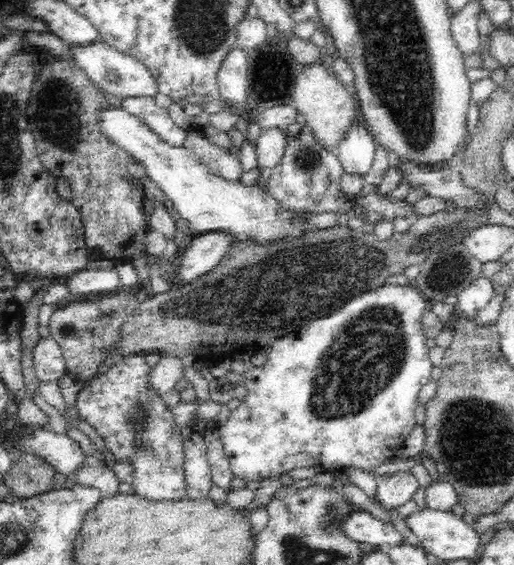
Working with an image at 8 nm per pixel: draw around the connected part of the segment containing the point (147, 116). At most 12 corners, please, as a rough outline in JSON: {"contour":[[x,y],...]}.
{"contour":[[153,97],[122,107],[171,148],[184,149],[189,129],[175,125]]}

